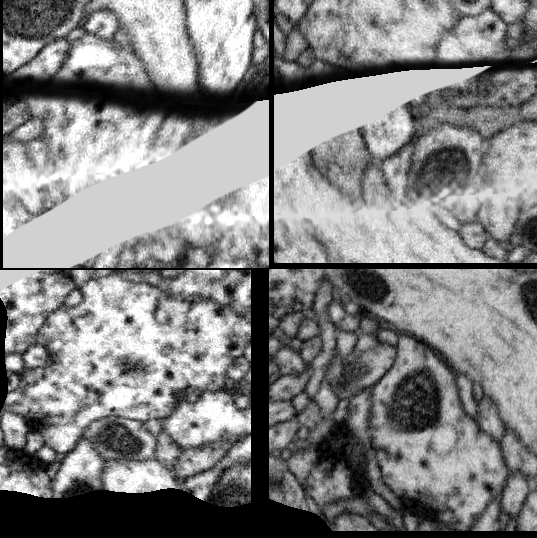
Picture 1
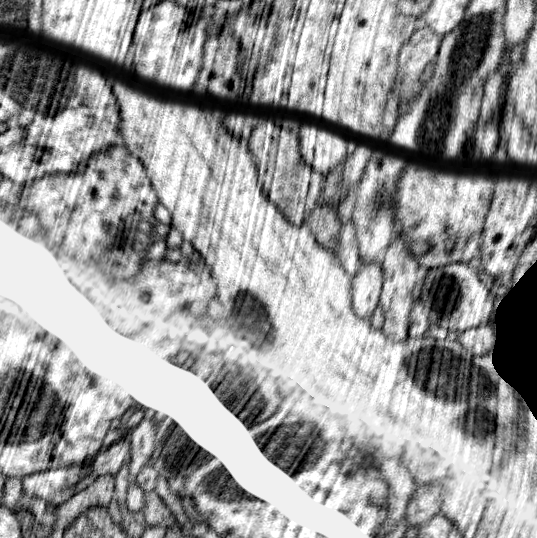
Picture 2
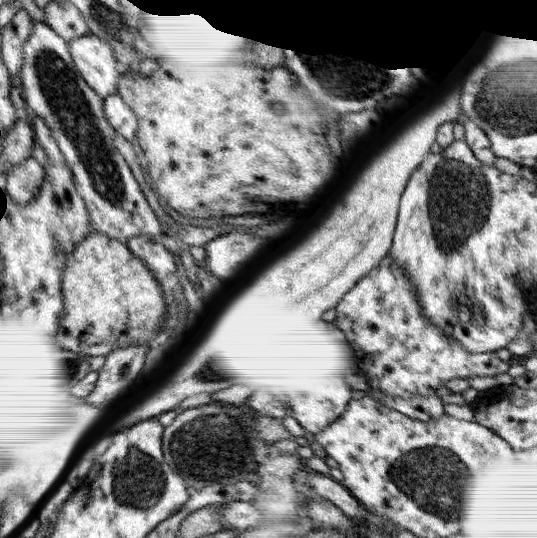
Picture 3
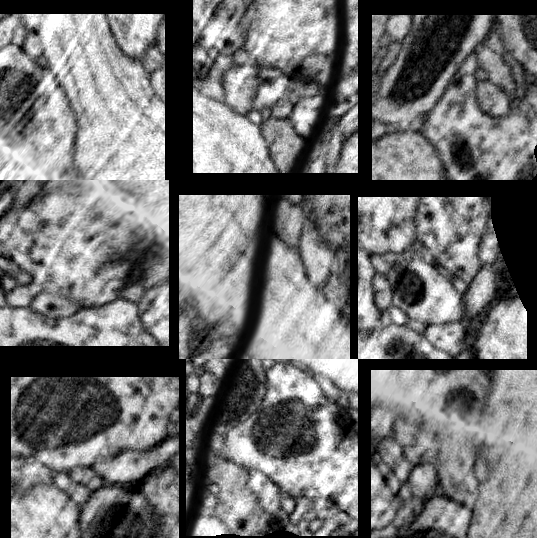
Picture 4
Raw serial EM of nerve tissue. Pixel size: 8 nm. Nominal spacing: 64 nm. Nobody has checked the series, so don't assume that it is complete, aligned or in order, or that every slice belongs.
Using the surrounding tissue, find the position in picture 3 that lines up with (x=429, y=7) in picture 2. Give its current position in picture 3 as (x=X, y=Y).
(x=114, y=72)

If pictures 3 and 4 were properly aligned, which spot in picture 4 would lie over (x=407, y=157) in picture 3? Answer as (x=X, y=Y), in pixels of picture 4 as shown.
(x=74, y=76)

